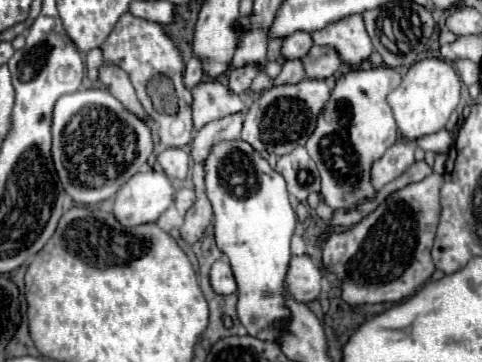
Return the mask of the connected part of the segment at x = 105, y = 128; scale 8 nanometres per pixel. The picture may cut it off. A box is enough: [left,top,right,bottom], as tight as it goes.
[53,88,153,204]

